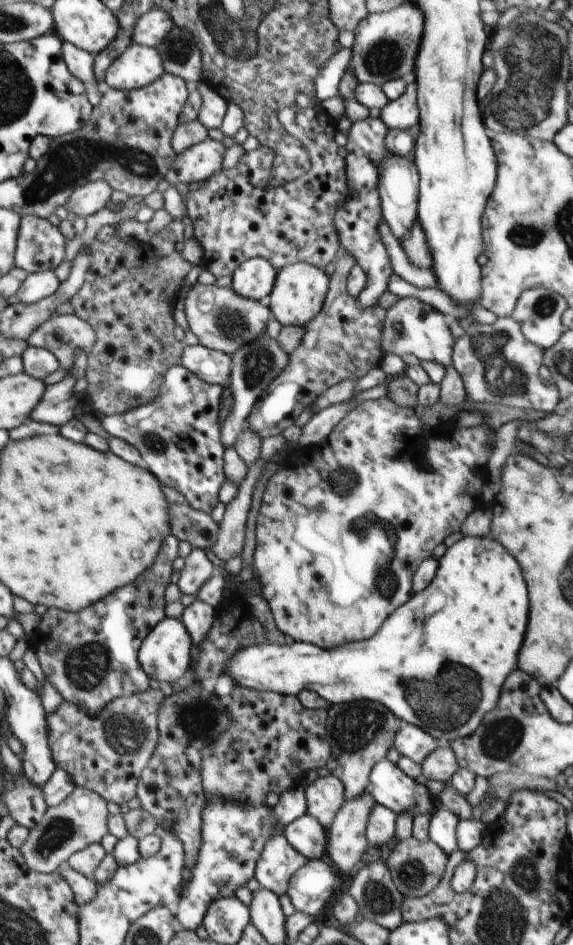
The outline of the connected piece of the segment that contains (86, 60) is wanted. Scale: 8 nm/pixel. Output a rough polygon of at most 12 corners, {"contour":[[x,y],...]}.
{"contour":[[67,41],[62,53],[68,71],[84,84],[89,102],[101,102],[94,56]]}

